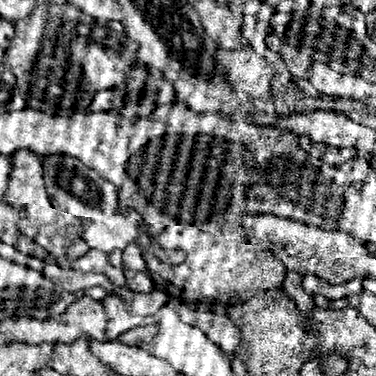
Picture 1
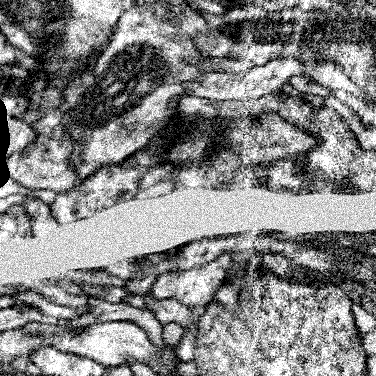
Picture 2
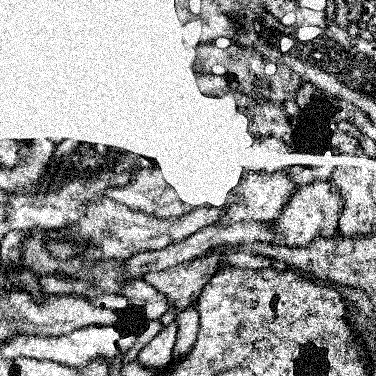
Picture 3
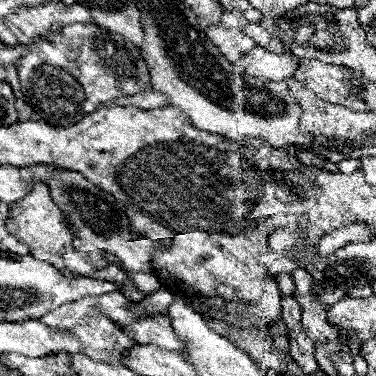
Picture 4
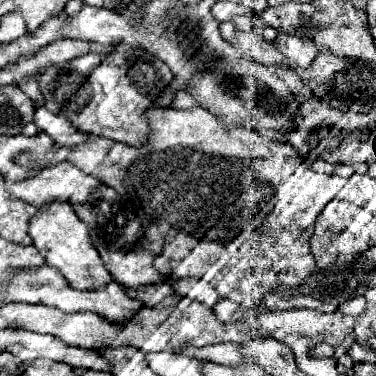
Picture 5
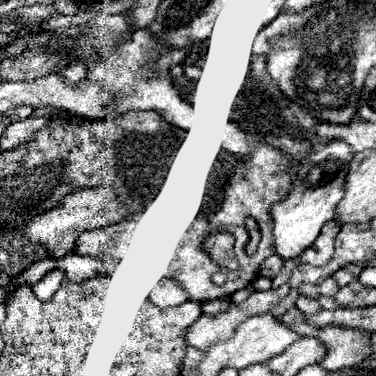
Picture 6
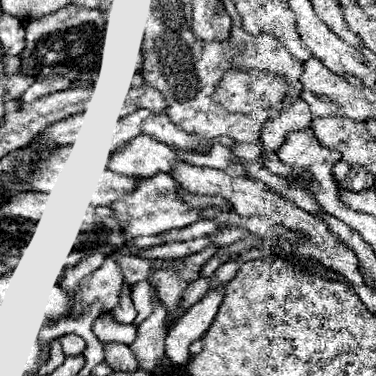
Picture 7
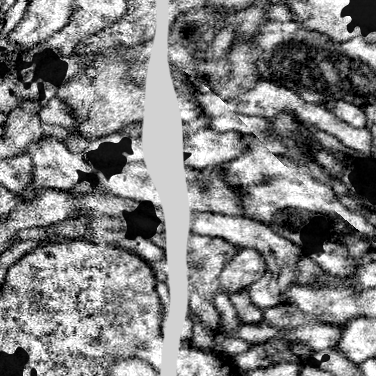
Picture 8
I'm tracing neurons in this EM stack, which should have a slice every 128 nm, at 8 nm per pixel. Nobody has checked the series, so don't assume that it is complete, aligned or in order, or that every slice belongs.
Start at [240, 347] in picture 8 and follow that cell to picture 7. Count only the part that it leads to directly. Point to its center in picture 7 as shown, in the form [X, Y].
[118, 358]

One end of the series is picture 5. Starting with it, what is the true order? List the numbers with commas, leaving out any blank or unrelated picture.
5, 4, 1, 6, 2, 3, 8, 7

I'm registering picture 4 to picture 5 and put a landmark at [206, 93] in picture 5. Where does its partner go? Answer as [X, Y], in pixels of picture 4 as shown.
[194, 95]

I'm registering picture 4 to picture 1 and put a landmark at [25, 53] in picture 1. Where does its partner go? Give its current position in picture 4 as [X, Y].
[25, 58]

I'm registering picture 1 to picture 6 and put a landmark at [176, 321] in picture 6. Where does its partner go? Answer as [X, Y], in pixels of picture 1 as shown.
[228, 317]

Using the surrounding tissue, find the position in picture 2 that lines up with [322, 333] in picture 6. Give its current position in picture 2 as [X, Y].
[65, 343]

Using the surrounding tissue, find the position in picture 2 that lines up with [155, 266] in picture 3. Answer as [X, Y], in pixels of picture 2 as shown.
[160, 265]

